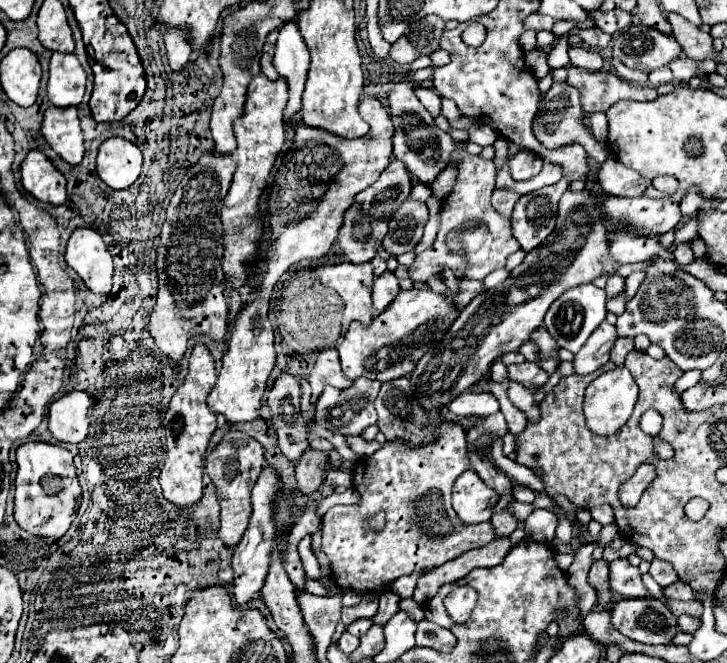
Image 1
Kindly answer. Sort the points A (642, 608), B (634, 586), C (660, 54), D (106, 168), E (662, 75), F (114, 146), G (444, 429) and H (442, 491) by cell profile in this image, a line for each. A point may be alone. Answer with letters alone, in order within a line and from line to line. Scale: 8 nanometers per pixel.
A
B
C
D F
E
G H

